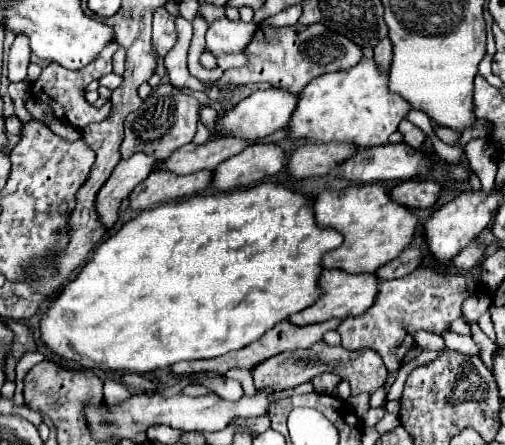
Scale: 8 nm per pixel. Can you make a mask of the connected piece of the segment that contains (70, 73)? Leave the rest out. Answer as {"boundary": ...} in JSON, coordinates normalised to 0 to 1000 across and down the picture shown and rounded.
{"boundary":[[[232,94],[216,99],[216,108],[208,108],[208,117],[200,117],[200,126],[192,126],[192,135],[184,135],[184,144],[172,144],[172,148],[160,153],[160,157],[133,157],[133,153],[125,153],[121,144],[101,139],[93,153],[85,153],[77,180],[61,189],[61,211],[65,211],[65,220],[101,234],[117,270],[133,270],[133,274],[141,274],[145,283],[152,283],[156,292],[168,288],[168,283],[180,279],[180,274],[200,274],[200,270],[208,270],[208,256],[216,256],[216,234],[208,234],[204,243],[180,238],[180,234],[168,225],[168,193],[172,193],[176,184],[184,184],[184,175],[192,180],[192,175],[200,175],[200,171],[208,171],[208,166],[220,162],[220,126],[228,121],[232,108],[236,108]]]}

